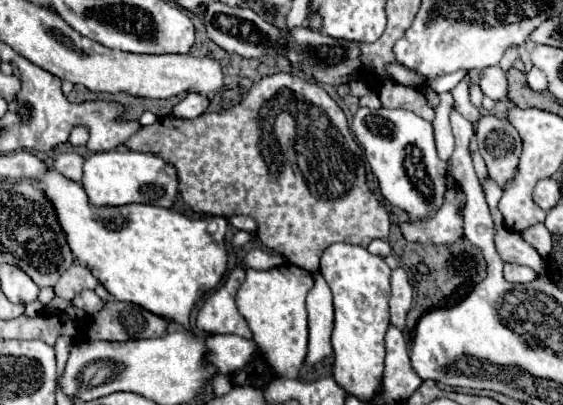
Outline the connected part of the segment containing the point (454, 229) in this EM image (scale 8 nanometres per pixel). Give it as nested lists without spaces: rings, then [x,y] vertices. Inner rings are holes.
[[[456,189],[446,191],[446,205],[438,209],[436,217],[430,221],[414,221],[402,223],[400,231],[408,241],[430,241],[452,245],[462,237],[462,217],[458,215],[458,207],[464,203],[464,193]]]

